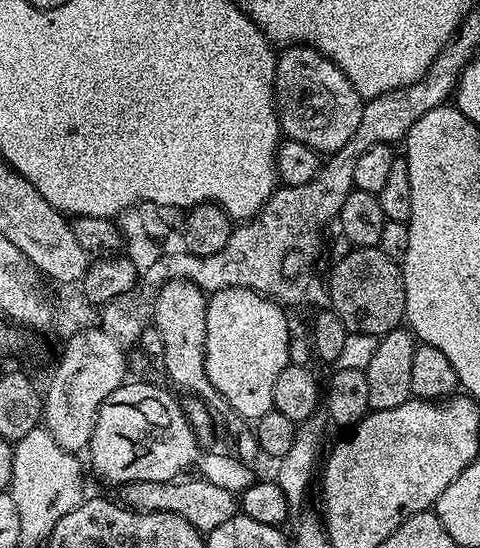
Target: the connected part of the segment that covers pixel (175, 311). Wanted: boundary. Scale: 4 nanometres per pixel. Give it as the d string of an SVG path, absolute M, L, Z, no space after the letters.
M172 279L158 289L157 297L151 303L151 323L159 329L163 337L163 357L159 361L160 366L165 366L165 375L174 383L172 386L178 392L186 391L184 393L186 396L201 400L216 422L218 419L231 434L237 435L238 460L258 458L256 434L252 430L245 431L246 420L235 414L231 405L227 405L227 401L223 401L223 397L215 389L215 385L211 385L205 372L206 302L206 292L199 290L194 283L188 283L186 279Z

